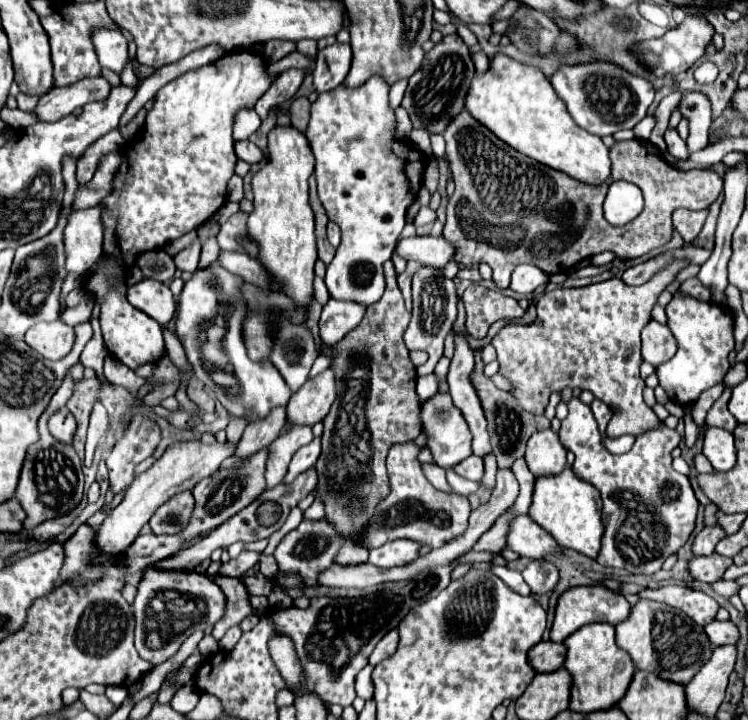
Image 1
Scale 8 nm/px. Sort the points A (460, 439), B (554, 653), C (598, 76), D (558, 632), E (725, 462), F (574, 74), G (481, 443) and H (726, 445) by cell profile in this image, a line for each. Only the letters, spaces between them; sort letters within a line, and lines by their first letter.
A
B
C F
D
E H
G

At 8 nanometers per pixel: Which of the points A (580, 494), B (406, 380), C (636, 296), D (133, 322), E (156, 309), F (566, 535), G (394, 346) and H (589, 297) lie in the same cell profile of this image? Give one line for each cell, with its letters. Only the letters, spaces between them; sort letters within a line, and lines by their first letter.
A F
B G
C H
D
E

